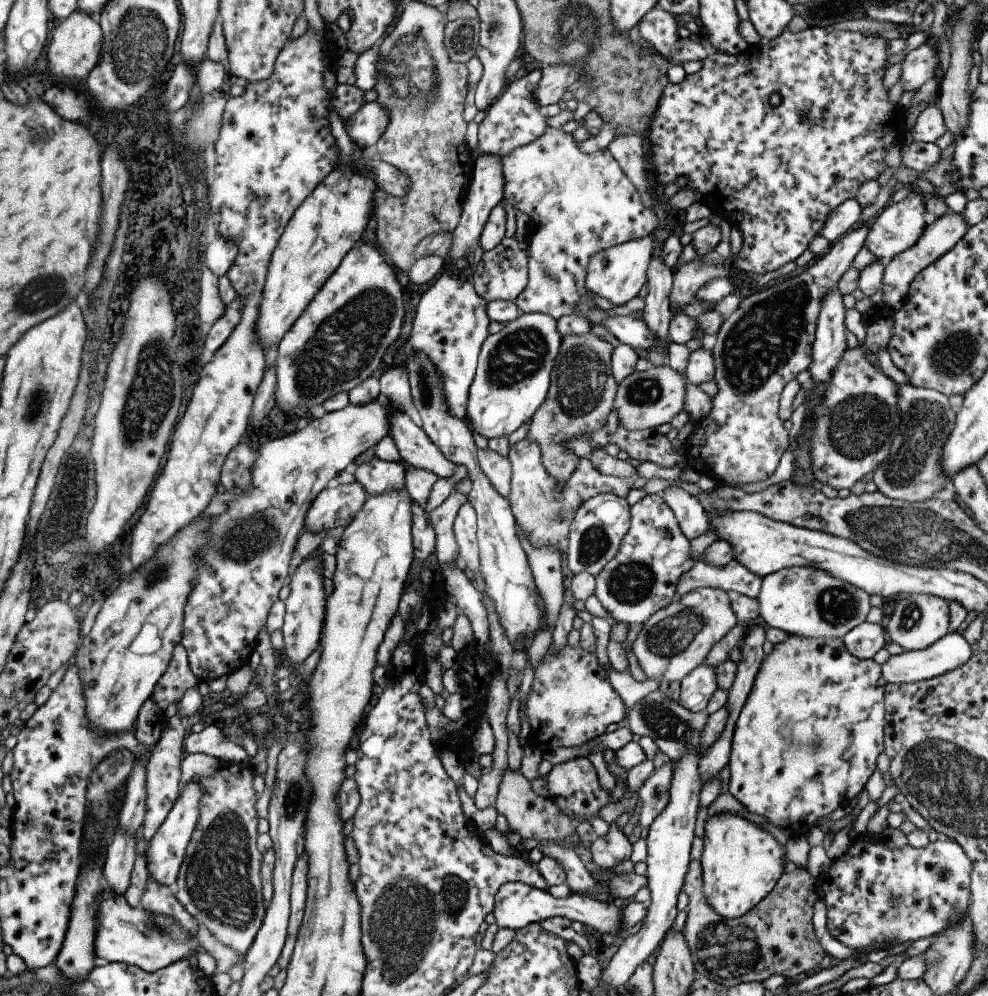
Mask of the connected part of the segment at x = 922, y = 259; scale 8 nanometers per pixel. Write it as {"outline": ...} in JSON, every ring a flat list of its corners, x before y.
{"outline":[[951,211,936,218,931,224,925,225,919,238,910,247,896,254,885,264,880,286,883,306,888,306,893,312,899,310,913,277,932,262,935,262,935,259,942,257,948,250,951,250,951,247,955,246,955,243,965,234,968,227,960,214]]}

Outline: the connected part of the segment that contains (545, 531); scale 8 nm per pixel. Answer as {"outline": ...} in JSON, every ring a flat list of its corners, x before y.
{"outline":[[527,436,512,445,508,450,510,462,510,491,507,495,508,503,521,533,536,547,553,547,560,553,567,548,570,522,574,512,591,497,601,493,613,493,619,498,627,496,632,488,635,477,617,478,601,474,585,457,578,459,575,470,568,479,560,485,542,465,540,450,537,443,529,441]]}

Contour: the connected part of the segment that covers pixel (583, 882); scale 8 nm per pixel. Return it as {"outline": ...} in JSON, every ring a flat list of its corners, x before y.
{"outline":[[535,843,542,855,553,857,565,872,566,884,571,893,585,895,591,890,597,880,593,879,590,872,585,868,577,853,573,849,562,848,555,844,541,846]]}

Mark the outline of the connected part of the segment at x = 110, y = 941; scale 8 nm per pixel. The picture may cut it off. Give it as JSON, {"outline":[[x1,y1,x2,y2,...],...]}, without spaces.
{"outline":[[121,895,100,902,93,952,98,962,133,965,147,973,156,972,173,962,177,962,177,960,181,960,181,958,189,959,191,954,195,954,197,968,203,971,207,977,212,977,216,967,213,956,207,954,196,942,196,939,189,935,187,930,184,930,170,915,151,913,140,906,131,908]]}

